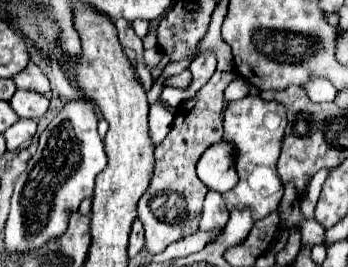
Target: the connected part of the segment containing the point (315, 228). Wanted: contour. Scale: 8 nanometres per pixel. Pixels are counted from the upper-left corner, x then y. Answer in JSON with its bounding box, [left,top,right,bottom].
[300,220,324,248]

